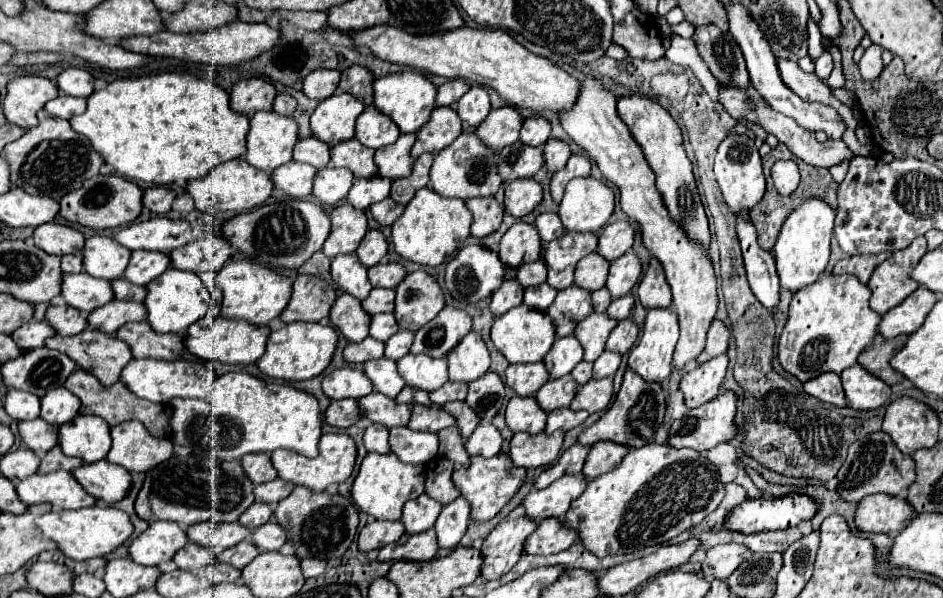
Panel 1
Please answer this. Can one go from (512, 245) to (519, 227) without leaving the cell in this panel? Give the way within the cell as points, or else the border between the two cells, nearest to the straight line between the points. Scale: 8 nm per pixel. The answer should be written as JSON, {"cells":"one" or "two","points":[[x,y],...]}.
{"cells":"one","points":[[515,236]]}

